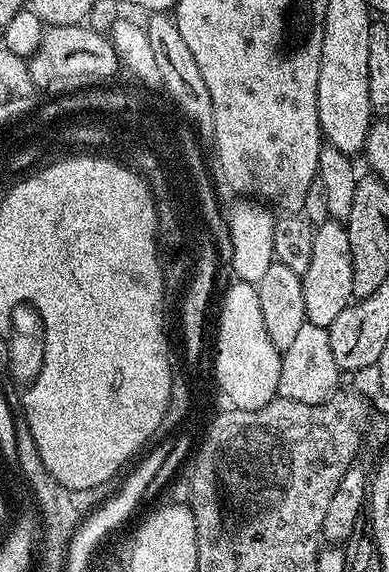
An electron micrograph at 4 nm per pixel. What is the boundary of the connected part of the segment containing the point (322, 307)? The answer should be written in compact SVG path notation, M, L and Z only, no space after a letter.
M329 218L324 224L315 225L314 229L310 266L302 275L302 298L306 302L304 319L314 326L329 328L334 318L338 318L338 314L342 314L342 310L346 310L346 306L354 299L354 266L350 254L350 238L347 227L339 220Z

